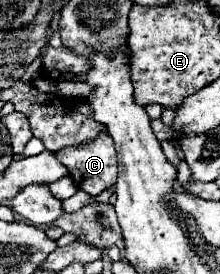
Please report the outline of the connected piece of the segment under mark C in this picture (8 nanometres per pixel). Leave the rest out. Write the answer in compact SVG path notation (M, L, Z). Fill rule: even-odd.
M107 133L99 135L93 143L69 147L55 155L69 169L75 185L91 197L115 187L117 153L113 139Z

